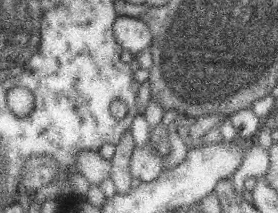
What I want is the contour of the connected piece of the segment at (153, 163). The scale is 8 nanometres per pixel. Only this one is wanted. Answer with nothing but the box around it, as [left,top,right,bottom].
[130,122,168,182]

